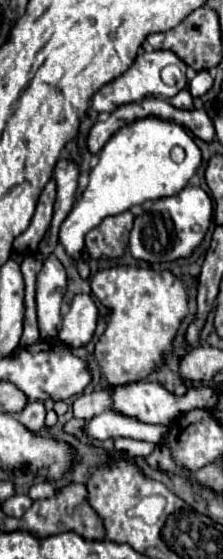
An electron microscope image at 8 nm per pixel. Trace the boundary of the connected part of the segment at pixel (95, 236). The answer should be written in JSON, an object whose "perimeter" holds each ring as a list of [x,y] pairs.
{"perimeter":[[[130,212],[104,218],[100,226],[86,234],[86,252],[92,258],[122,256],[132,230],[132,220],[134,216]]]}

